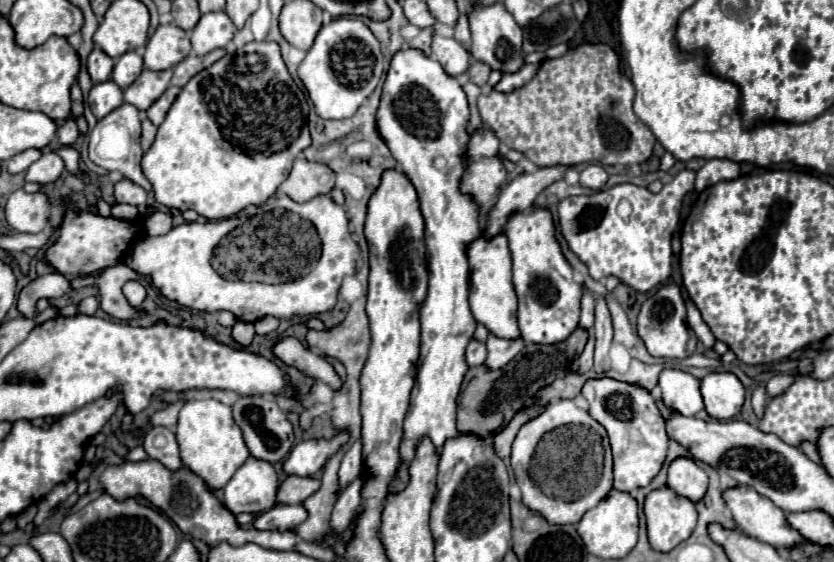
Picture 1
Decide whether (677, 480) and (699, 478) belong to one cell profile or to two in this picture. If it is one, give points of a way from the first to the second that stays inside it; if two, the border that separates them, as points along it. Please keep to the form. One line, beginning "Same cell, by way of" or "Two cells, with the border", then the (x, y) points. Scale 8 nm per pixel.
Same cell, by way of (688, 480)

